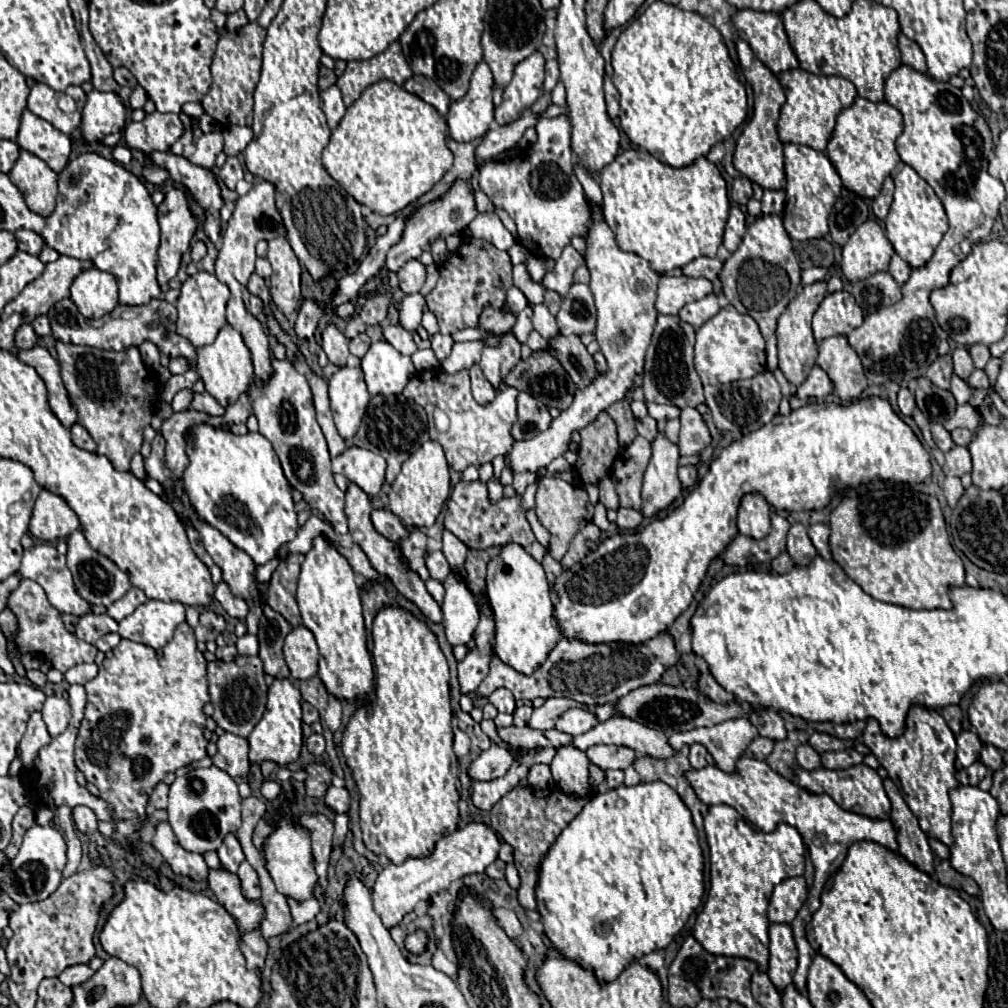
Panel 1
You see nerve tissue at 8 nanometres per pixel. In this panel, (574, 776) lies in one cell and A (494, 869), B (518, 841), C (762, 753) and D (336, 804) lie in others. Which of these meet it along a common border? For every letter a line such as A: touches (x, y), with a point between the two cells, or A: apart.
A: apart
B: touches (570, 792)
C: apart
D: apart

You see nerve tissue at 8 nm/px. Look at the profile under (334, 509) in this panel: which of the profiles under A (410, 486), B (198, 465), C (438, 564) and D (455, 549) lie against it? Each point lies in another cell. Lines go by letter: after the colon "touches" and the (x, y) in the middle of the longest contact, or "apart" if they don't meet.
A: apart
B: touches (278, 458)
C: apart
D: apart

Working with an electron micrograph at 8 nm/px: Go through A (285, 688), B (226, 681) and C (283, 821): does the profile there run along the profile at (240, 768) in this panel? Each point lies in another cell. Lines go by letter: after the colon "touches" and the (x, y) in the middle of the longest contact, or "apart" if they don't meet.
A: touches (248, 751)
B: touches (236, 734)
C: apart

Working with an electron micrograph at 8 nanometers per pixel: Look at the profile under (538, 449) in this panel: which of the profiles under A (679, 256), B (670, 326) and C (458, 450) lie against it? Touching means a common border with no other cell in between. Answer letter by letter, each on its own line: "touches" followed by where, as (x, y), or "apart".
A: touches (625, 250)
B: touches (649, 344)
C: touches (510, 449)

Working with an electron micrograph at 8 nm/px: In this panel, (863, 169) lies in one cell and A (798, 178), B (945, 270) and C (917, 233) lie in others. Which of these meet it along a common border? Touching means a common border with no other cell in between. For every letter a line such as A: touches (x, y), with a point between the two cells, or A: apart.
A: touches (835, 169)
B: touches (902, 129)
C: touches (896, 169)

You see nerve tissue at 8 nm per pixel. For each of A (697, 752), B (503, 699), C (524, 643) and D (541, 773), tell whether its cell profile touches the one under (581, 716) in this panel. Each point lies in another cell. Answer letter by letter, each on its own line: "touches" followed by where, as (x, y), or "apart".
A: apart
B: apart
C: apart
D: apart

